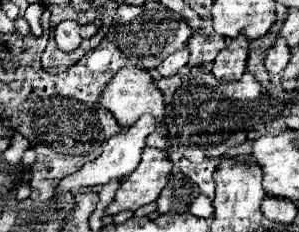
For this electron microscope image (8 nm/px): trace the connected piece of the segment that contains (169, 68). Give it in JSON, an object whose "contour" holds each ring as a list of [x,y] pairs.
{"contour":[[[184,47],[172,55],[168,55],[168,59],[164,59],[156,69],[162,77],[170,77],[174,73],[178,73],[186,63],[188,63],[188,57],[190,57],[190,51]]]}

